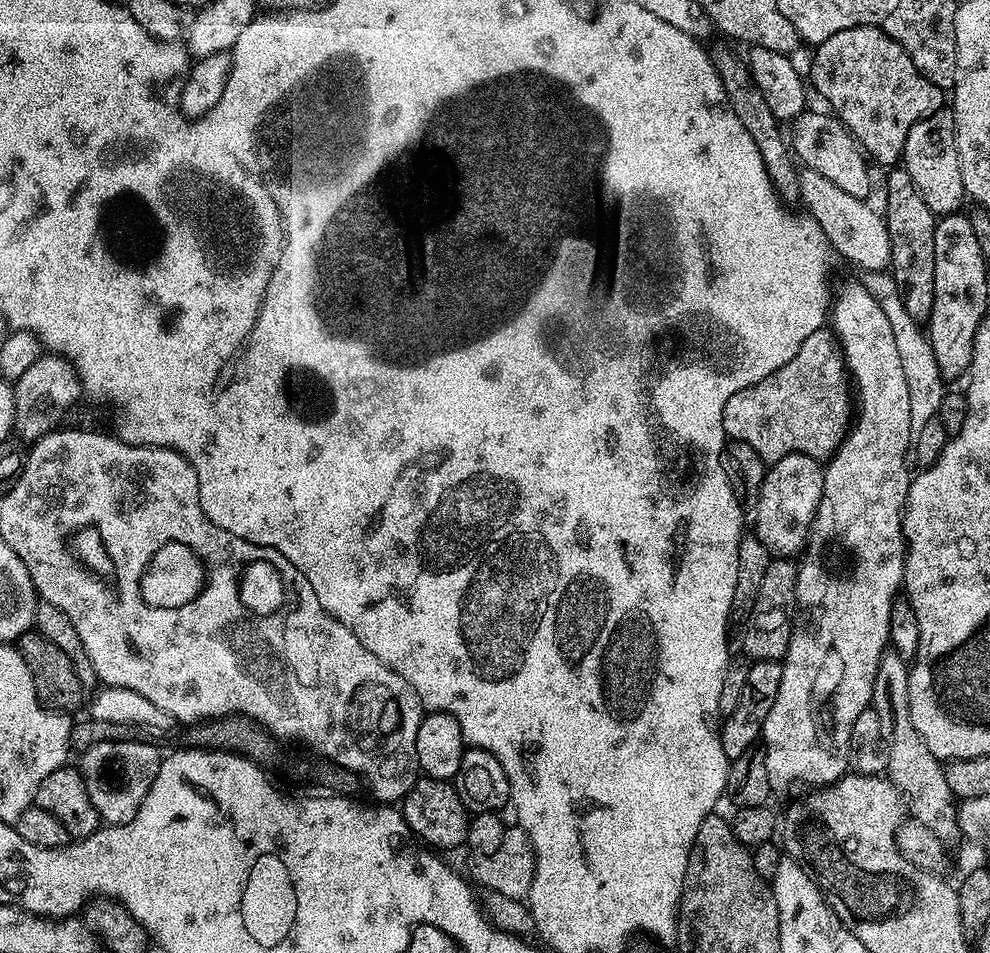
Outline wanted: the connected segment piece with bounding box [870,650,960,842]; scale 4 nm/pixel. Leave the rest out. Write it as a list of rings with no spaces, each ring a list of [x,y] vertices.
[[[888,650],[878,662],[878,674],[874,674],[870,707],[878,714],[878,722],[882,722],[882,738],[888,745],[886,776],[903,796],[907,815],[922,822],[922,826],[930,826],[930,830],[934,830],[941,840],[951,842],[960,836],[956,821],[957,805],[950,786],[946,786],[945,765],[930,754],[930,746],[926,746],[922,734],[914,730],[914,722],[910,722],[909,667],[909,661],[903,660],[897,652]]]

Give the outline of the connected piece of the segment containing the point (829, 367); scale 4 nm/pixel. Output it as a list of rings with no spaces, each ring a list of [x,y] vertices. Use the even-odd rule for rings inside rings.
[[[823,327],[798,346],[798,354],[794,354],[786,366],[762,378],[762,382],[738,390],[738,394],[726,402],[722,414],[724,434],[728,440],[754,446],[768,466],[795,452],[824,462],[844,440],[850,427],[853,400],[844,353],[835,335]]]

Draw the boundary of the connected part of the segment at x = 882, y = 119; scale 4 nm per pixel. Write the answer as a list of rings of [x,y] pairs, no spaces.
[[[865,26],[842,30],[834,34],[834,38],[826,38],[826,42],[815,45],[813,52],[816,53],[812,56],[811,87],[816,87],[817,94],[829,104],[827,107],[836,119],[843,122],[861,149],[873,161],[876,159],[878,163],[884,164],[883,166],[896,166],[901,163],[910,126],[922,122],[922,118],[930,118],[930,114],[945,107],[945,93],[921,74],[918,66],[910,62],[910,54],[906,54],[906,50],[898,46],[898,42],[890,39],[883,27]]]

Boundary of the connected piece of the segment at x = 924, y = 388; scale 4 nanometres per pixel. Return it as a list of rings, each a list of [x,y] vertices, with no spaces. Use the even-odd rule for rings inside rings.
[[[888,274],[873,275],[871,280],[871,294],[886,312],[886,318],[890,318],[890,326],[894,326],[894,343],[898,346],[898,355],[902,357],[906,387],[910,389],[910,426],[915,433],[922,430],[926,422],[937,419],[940,403],[946,391],[946,381],[940,377],[938,362],[934,362],[934,350],[930,346],[925,329],[919,321],[910,318],[910,313],[906,310],[902,289]]]

